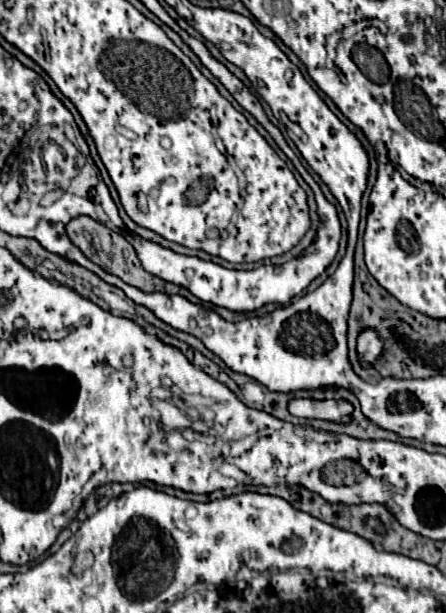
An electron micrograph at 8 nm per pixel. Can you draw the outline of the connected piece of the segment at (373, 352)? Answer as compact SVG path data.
M363 328L357 336L357 356L363 368L371 368L377 364L383 354L383 342L375 328Z

